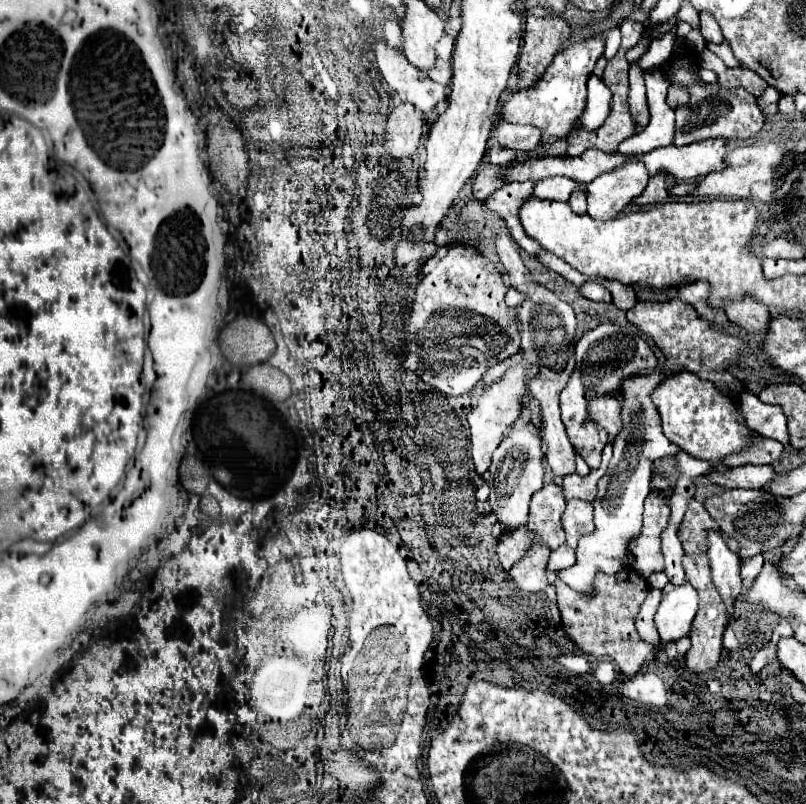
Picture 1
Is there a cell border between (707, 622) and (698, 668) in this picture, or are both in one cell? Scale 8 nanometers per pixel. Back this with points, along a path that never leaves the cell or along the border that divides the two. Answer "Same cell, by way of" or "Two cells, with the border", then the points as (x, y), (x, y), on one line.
Same cell, by way of (706, 654)

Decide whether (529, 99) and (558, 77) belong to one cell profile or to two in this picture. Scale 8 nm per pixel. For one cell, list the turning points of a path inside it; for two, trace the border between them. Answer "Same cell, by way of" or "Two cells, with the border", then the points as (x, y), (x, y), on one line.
Same cell, by way of (545, 94)

